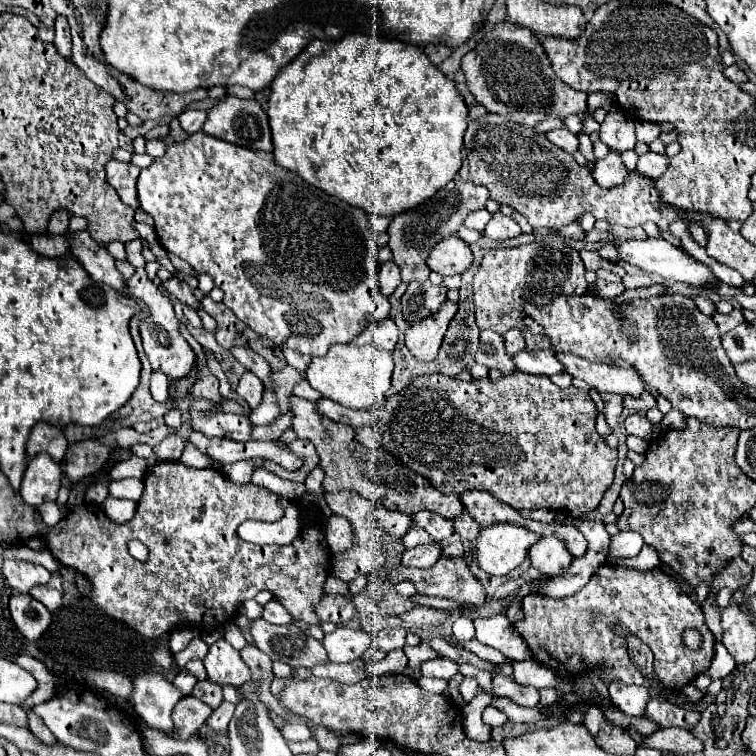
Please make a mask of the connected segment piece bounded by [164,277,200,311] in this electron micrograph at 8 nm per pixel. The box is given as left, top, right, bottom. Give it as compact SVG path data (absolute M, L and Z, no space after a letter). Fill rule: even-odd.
M172 277L172 279L164 281L164 289L166 289L172 297L176 297L182 305L188 305L188 307L192 307L194 311L198 311L200 303L198 303L198 299L194 297L192 289L190 289L184 281L178 281L176 277Z

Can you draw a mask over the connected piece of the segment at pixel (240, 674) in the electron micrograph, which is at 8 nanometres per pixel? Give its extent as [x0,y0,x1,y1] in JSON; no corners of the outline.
[202,639,250,687]

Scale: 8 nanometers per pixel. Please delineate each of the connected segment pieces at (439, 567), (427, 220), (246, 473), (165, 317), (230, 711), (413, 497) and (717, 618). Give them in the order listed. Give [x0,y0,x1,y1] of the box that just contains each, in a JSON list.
[[390,557,486,607],[388,179,490,283],[223,458,264,485],[124,239,196,379],[206,701,234,733],[290,397,464,519],[702,595,723,642]]

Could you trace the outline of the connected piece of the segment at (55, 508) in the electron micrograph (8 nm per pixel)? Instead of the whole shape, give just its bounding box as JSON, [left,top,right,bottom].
[38,501,66,527]

